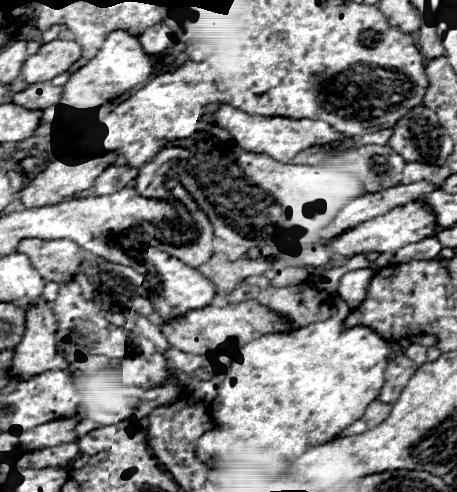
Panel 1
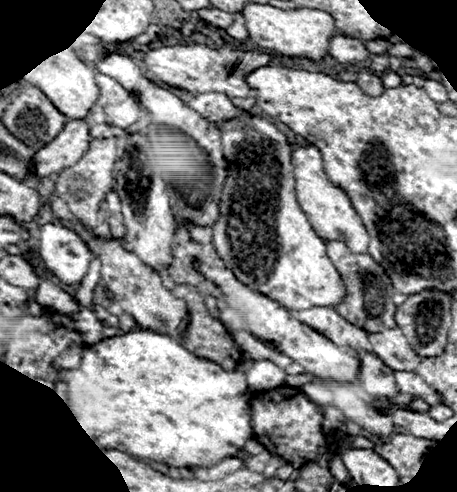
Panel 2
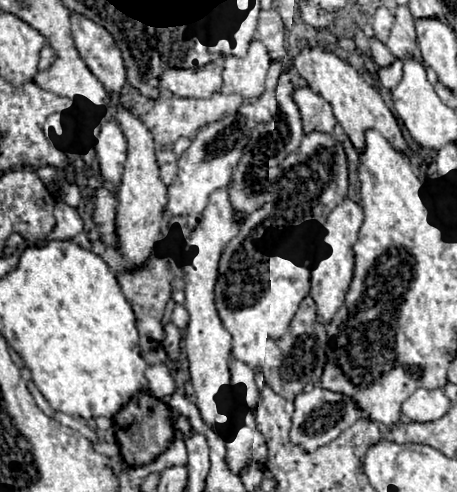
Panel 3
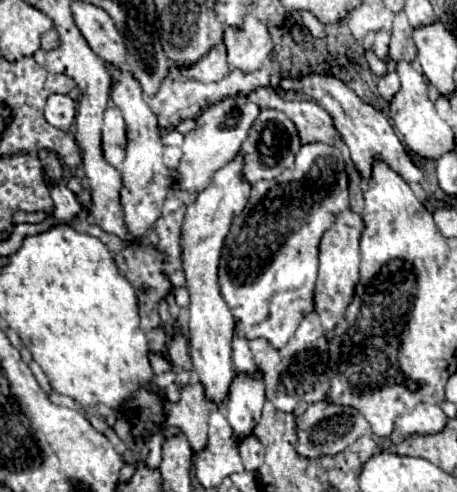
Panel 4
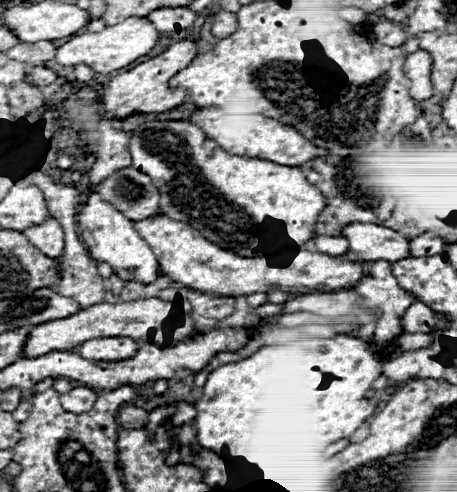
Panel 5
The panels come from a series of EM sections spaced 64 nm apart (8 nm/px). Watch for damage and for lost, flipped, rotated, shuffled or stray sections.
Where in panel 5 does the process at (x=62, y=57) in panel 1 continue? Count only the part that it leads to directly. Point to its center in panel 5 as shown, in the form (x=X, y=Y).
(x=50, y=19)

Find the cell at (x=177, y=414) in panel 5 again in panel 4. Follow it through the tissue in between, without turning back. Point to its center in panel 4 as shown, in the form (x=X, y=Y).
(x=21, y=218)

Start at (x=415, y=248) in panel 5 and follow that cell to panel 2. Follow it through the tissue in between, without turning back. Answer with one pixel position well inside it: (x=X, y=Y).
(x=409, y=382)

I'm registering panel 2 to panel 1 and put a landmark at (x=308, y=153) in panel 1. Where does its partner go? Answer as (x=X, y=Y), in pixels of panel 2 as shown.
(x=337, y=252)

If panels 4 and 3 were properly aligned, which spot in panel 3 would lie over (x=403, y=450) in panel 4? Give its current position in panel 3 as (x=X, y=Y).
(x=404, y=433)

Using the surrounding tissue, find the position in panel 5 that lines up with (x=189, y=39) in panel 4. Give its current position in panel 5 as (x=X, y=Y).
(x=19, y=264)

